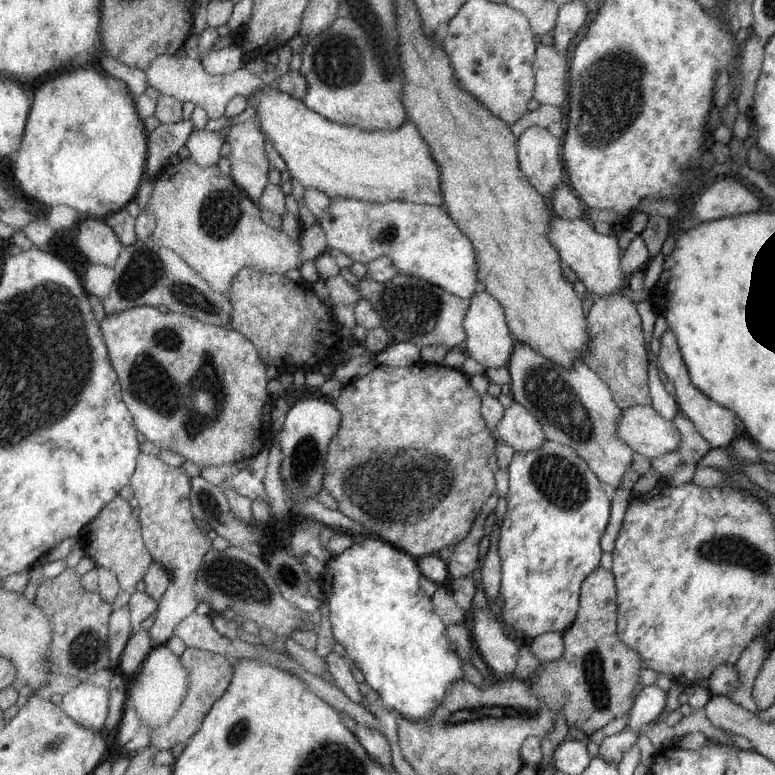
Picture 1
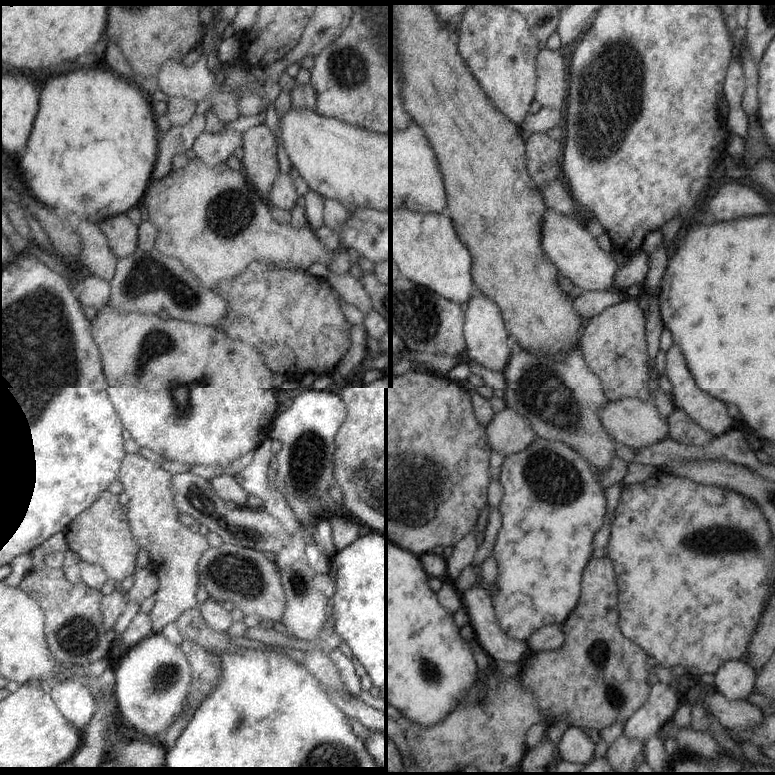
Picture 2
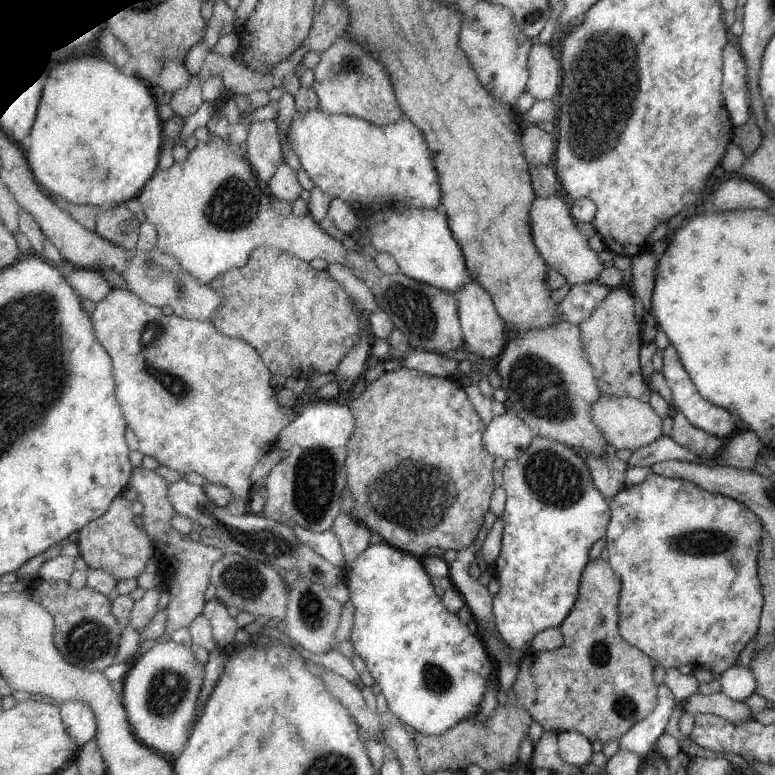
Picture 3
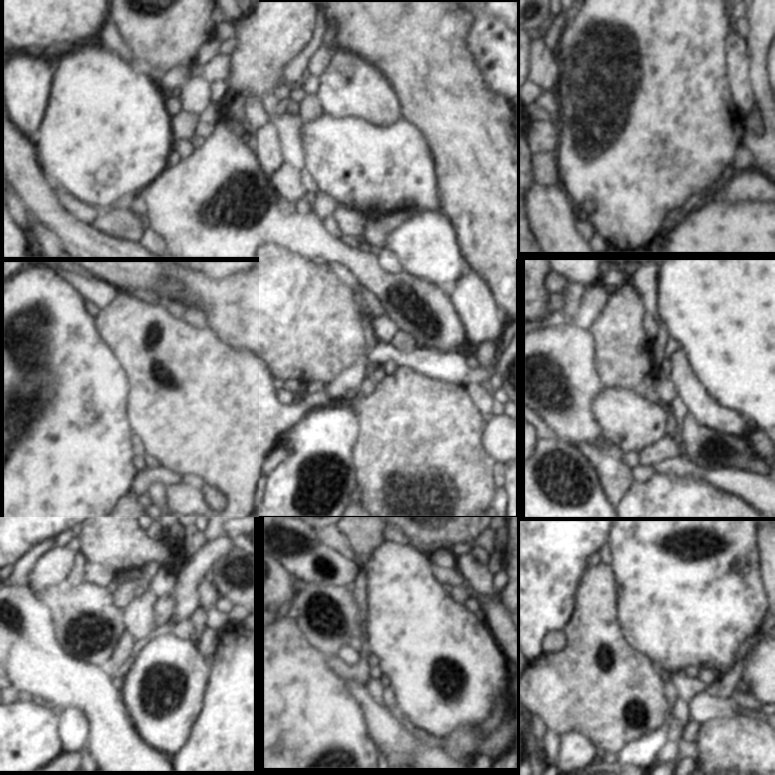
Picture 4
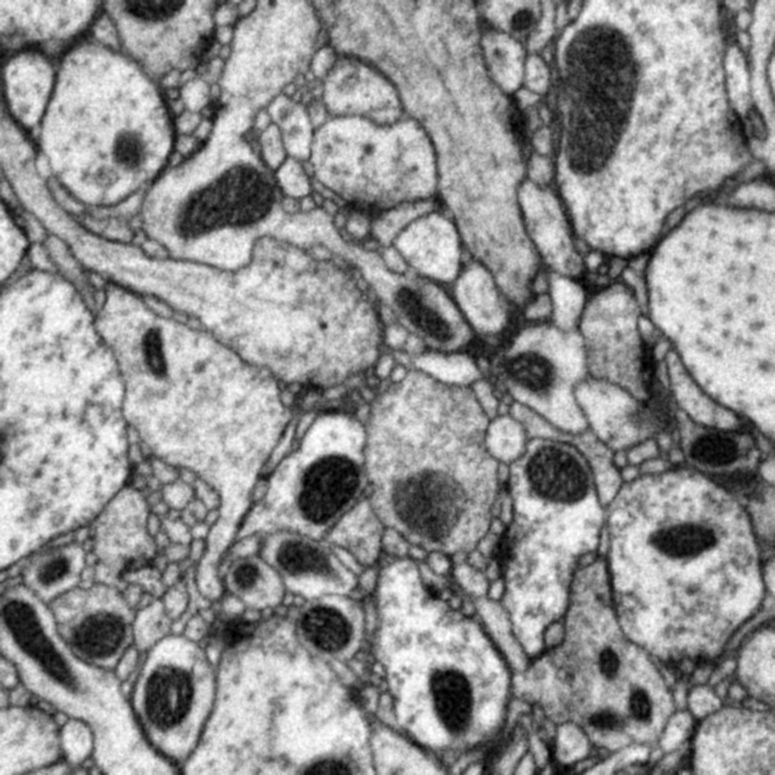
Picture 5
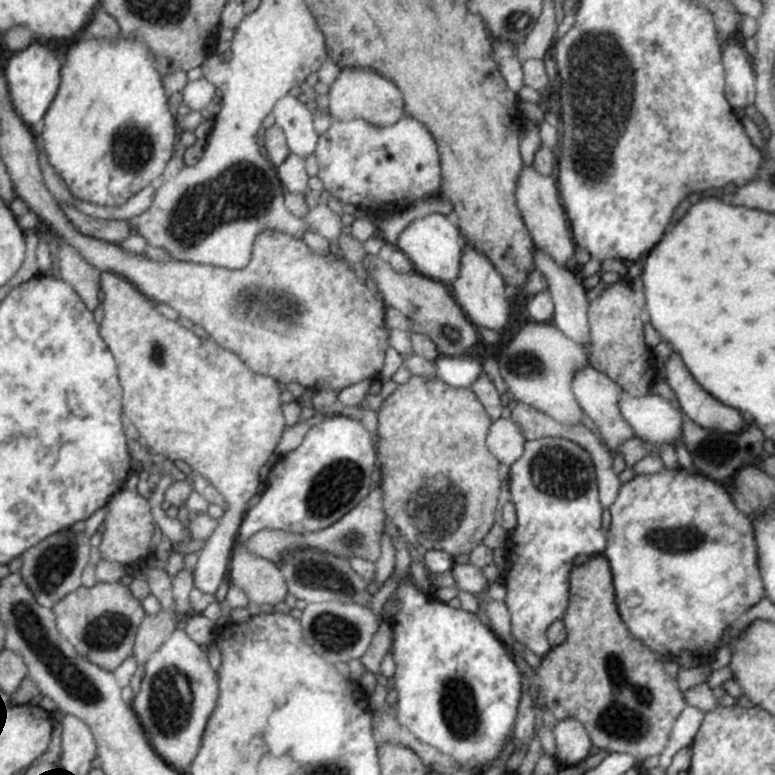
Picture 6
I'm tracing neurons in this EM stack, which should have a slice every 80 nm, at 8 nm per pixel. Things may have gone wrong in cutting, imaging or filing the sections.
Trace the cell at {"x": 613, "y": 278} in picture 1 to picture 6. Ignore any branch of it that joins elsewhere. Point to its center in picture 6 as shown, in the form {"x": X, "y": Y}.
{"x": 536, "y": 195}

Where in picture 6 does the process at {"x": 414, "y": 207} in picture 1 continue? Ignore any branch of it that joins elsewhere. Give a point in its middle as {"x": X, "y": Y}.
{"x": 431, "y": 242}

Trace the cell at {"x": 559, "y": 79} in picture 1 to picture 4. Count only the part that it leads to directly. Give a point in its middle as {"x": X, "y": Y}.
{"x": 544, "y": 71}

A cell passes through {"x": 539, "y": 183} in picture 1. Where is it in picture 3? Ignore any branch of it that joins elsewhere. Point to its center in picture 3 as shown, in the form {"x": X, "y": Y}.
{"x": 538, "y": 146}

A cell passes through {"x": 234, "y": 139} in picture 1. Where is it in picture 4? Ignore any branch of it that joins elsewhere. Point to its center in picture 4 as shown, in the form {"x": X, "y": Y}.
{"x": 269, "y": 150}

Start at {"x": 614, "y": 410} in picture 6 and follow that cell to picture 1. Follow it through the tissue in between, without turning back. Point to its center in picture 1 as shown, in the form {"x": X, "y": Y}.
{"x": 642, "y": 430}

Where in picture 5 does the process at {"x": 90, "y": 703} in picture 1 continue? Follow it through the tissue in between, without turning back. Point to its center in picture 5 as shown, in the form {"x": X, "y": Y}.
{"x": 79, "y": 742}

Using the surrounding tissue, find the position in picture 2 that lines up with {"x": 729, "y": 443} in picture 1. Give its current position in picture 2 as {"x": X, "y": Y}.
{"x": 723, "y": 432}

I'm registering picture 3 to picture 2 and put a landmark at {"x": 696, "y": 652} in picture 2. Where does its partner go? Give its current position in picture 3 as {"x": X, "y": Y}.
{"x": 696, "y": 656}

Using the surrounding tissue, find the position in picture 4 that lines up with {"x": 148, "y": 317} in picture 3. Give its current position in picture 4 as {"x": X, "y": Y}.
{"x": 151, "y": 320}

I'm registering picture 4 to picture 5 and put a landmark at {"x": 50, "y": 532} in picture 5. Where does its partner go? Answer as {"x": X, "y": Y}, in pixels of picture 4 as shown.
{"x": 45, "y": 528}

